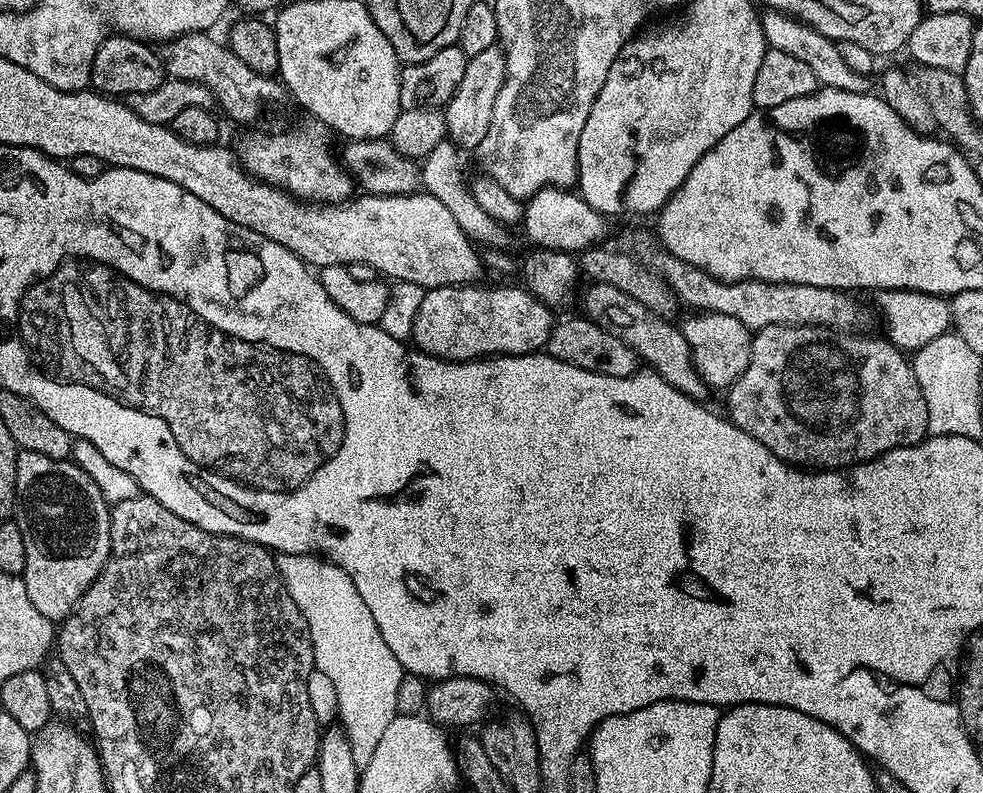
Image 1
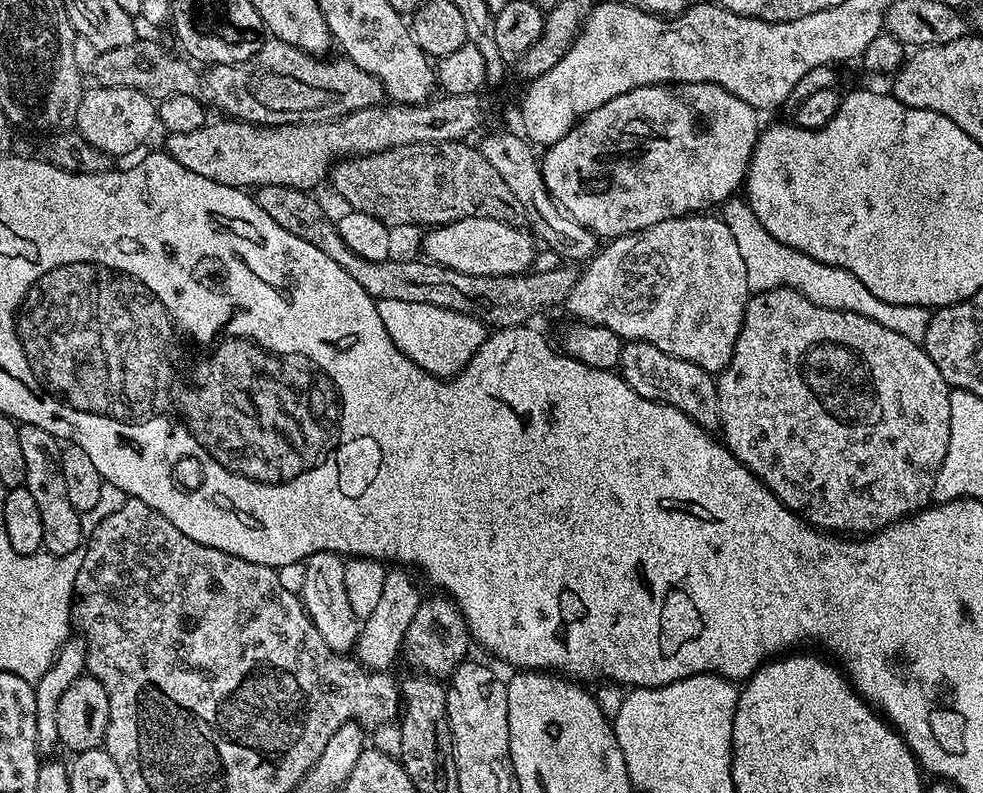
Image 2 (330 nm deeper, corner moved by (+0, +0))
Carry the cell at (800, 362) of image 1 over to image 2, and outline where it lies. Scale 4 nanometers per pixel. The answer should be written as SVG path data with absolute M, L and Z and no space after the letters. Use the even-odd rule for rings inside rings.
M774 288L769 292L755 293L749 299L734 354L723 372L719 373L716 389L720 411L719 431L724 432L722 440L728 451L752 471L789 510L808 521L812 527L829 534L871 534L933 503L935 478L942 469L946 450L950 446L950 389L946 378L938 374L938 366L930 362L917 341L902 338L902 334L862 314L814 306L810 298L798 294L792 288Z

